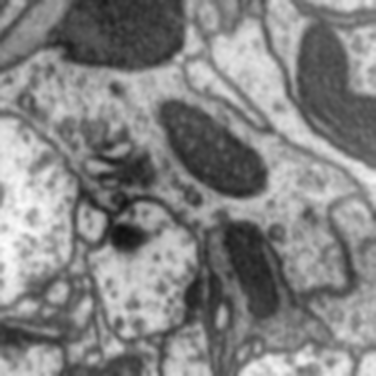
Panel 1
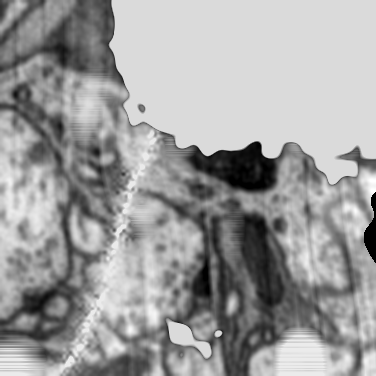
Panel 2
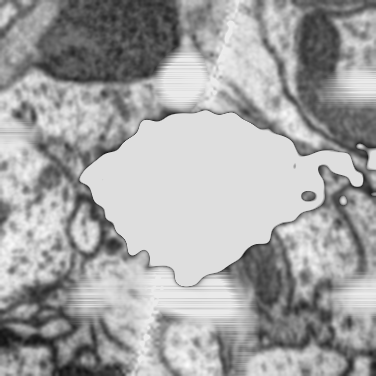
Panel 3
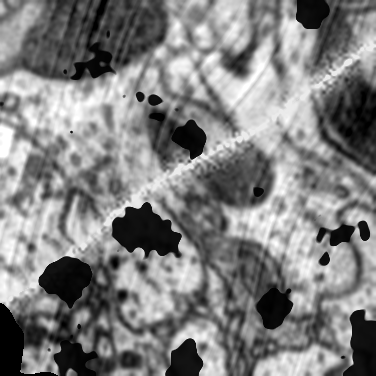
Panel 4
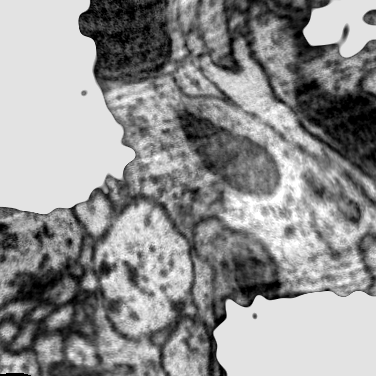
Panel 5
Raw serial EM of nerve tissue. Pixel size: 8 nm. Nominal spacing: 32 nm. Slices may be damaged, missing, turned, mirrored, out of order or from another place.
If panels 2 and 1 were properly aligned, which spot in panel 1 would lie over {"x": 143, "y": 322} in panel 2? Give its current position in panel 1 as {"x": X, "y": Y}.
{"x": 140, "y": 324}

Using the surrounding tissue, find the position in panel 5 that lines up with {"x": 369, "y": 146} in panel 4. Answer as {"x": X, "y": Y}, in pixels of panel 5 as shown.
{"x": 347, "y": 134}

